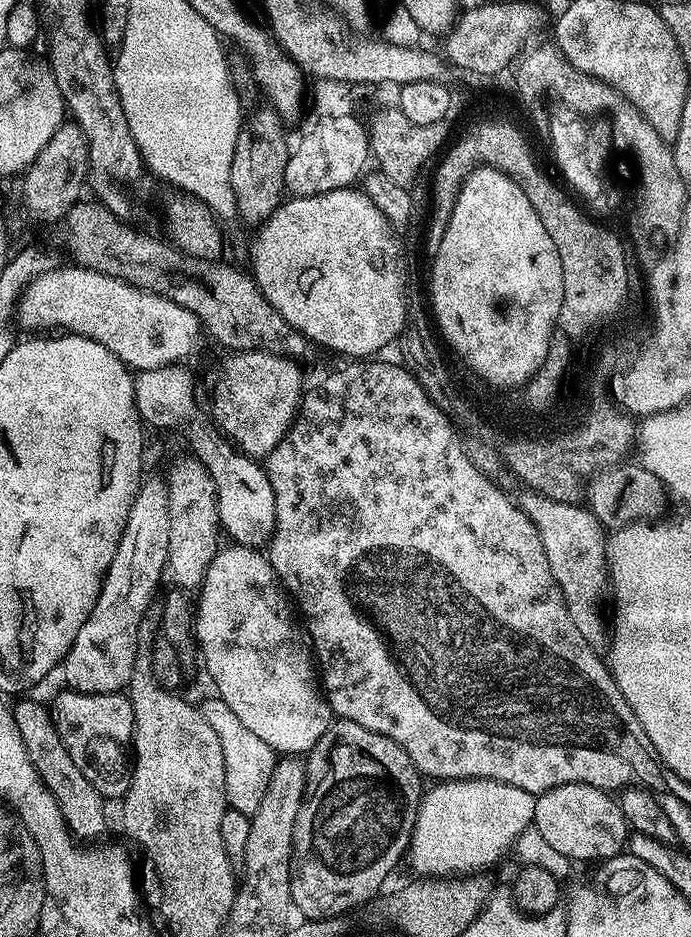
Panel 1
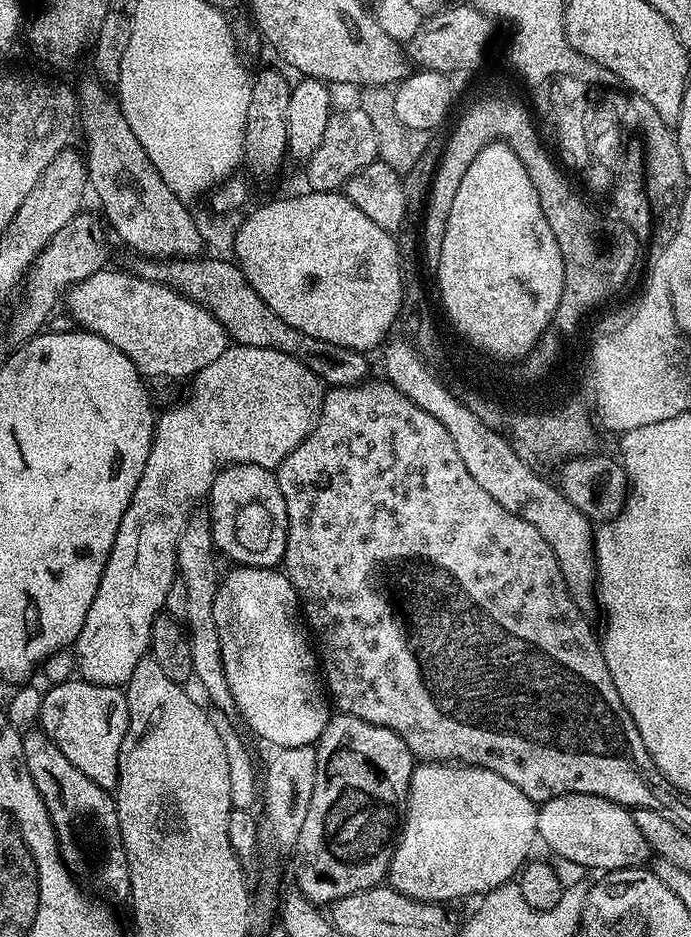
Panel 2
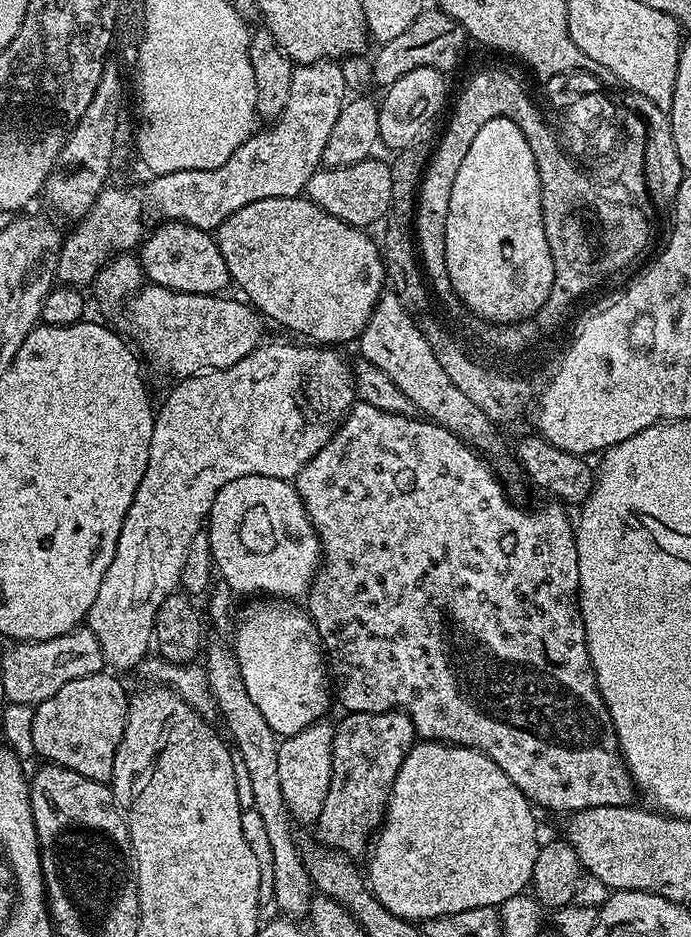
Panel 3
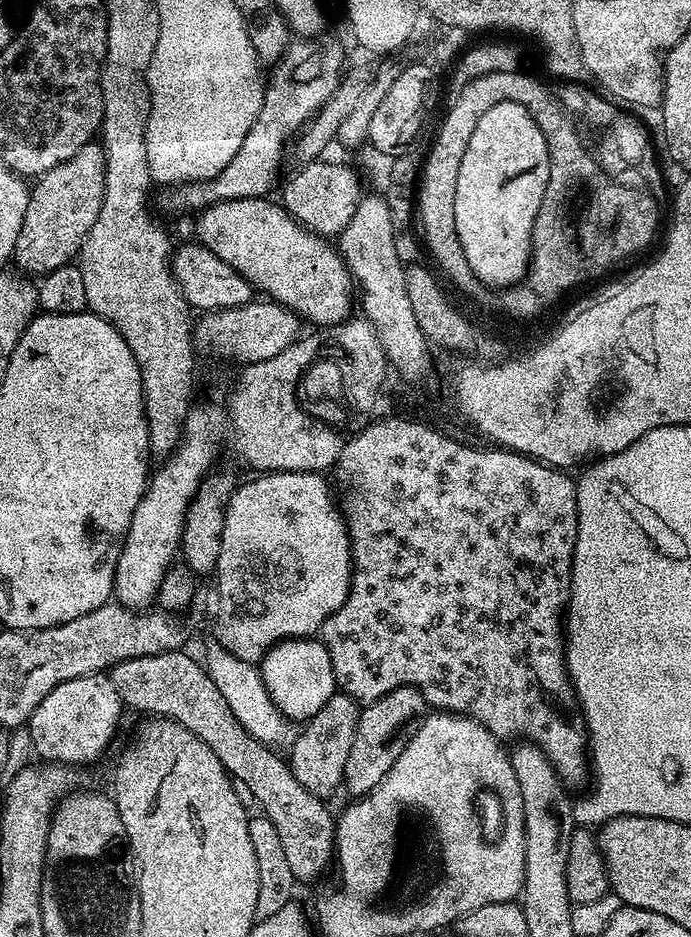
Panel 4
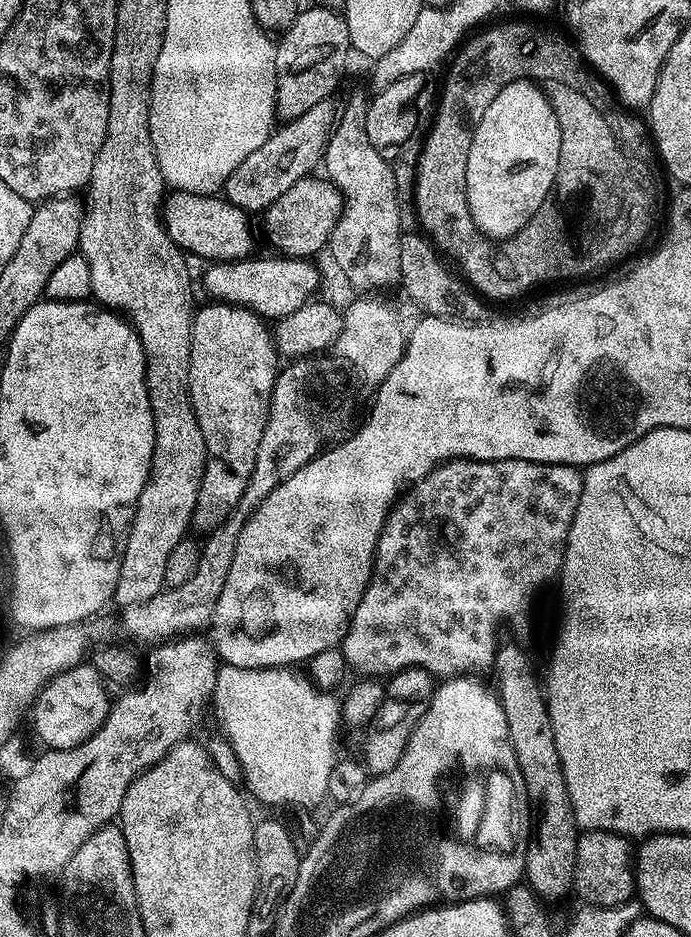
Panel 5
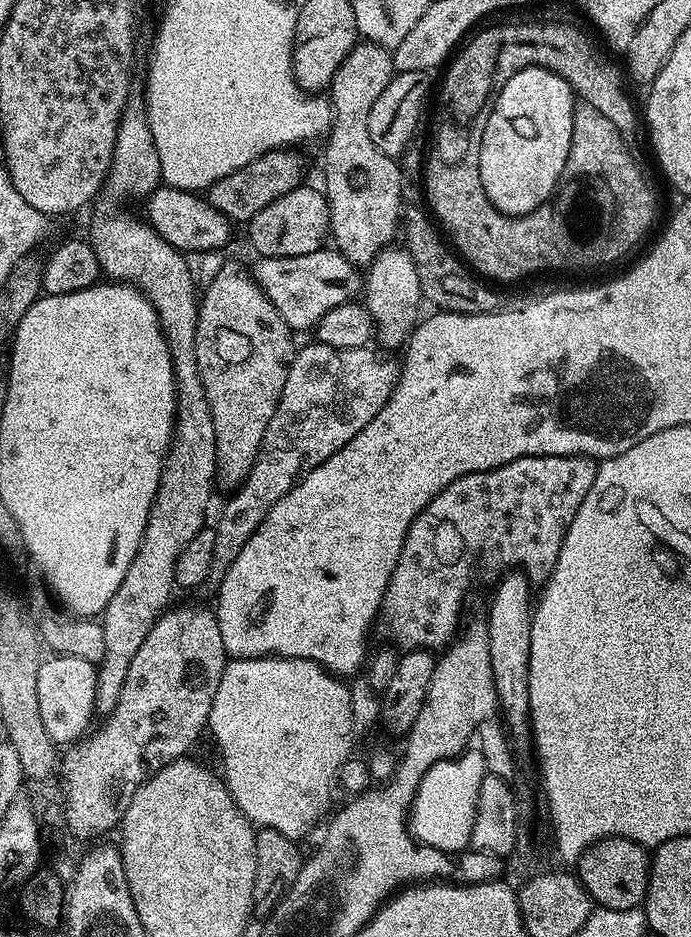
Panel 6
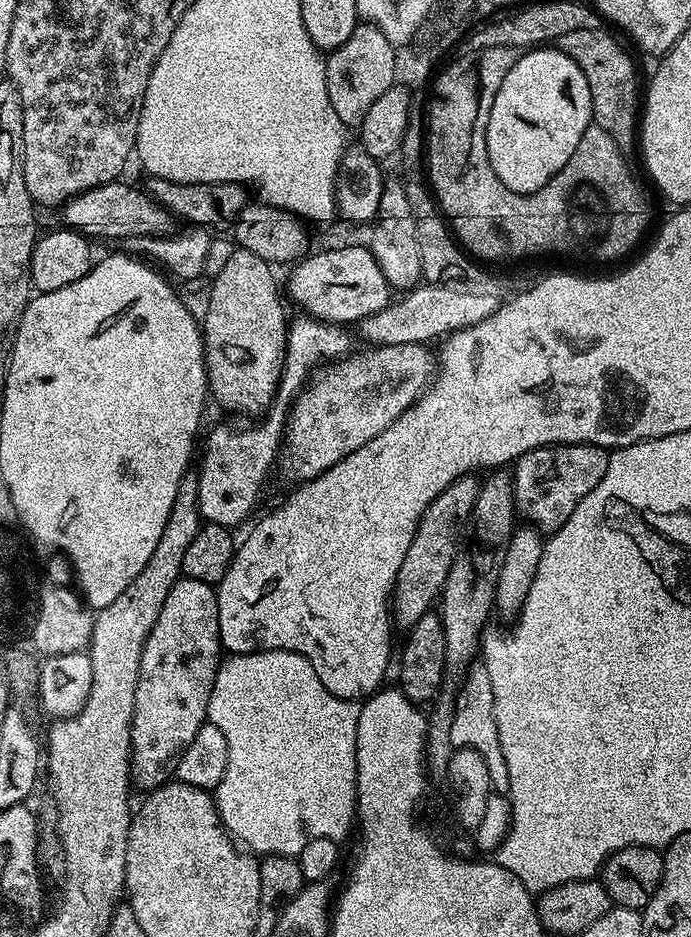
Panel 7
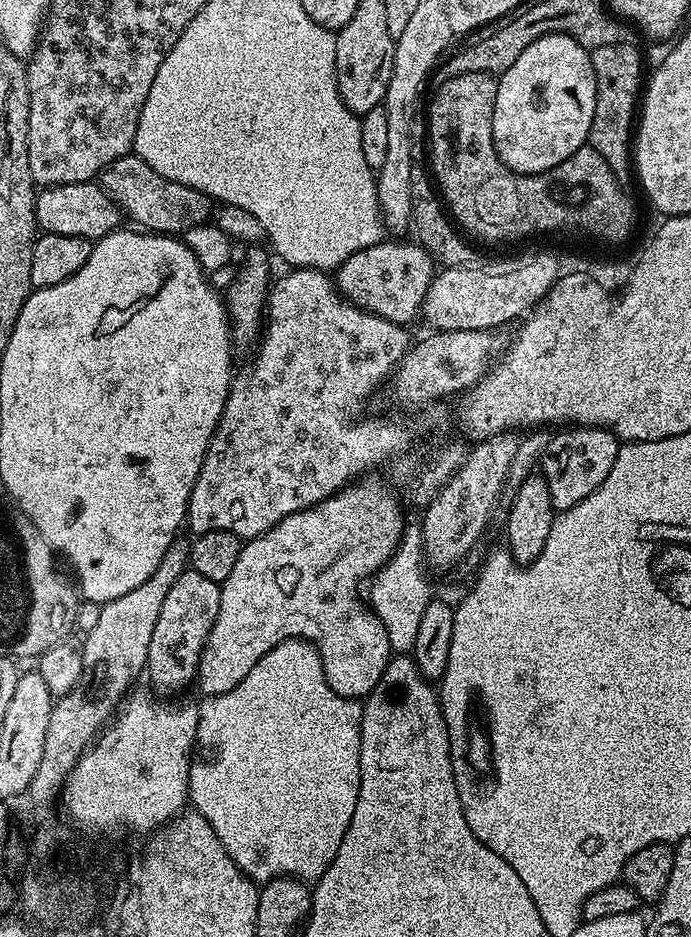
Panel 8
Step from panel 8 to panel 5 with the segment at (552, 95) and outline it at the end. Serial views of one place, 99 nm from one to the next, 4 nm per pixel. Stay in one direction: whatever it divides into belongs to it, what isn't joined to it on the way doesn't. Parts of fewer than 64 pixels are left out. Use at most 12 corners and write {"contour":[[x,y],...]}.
{"contour":[[512,80],[479,113],[464,193],[503,242],[552,195],[562,134]]}

